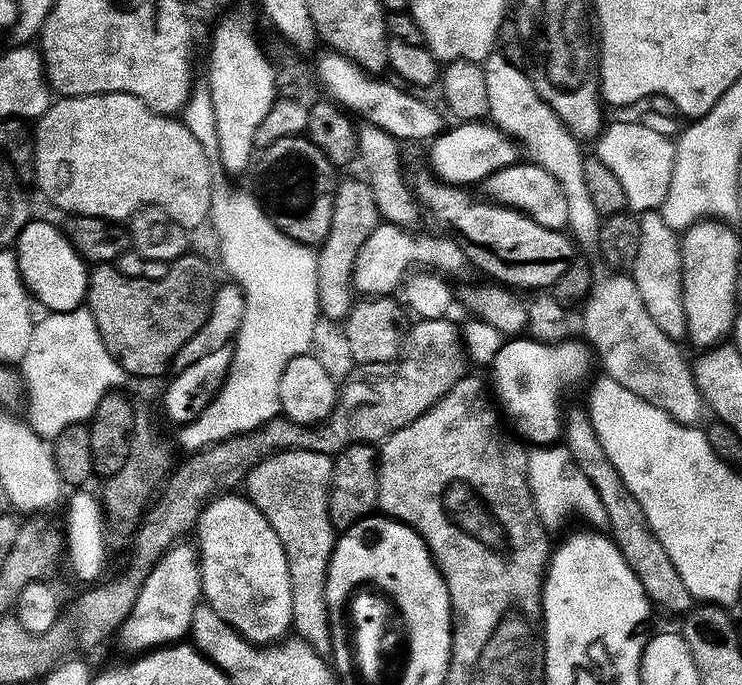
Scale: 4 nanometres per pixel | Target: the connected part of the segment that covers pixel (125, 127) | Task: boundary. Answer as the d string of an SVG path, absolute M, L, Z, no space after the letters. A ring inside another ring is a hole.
M104 92L101 96L66 96L57 99L44 111L44 115L35 121L34 147L36 149L36 163L34 165L35 187L40 187L48 195L49 202L57 204L62 211L68 212L67 214L97 216L103 220L124 222L144 204L153 204L162 210L166 210L166 214L170 214L170 218L174 218L174 222L178 222L189 230L195 230L203 220L205 223L209 219L212 211L214 171L212 172L213 165L206 158L198 138L194 138L194 134L179 119L170 116L160 116L156 112L150 111L143 102L130 94Z

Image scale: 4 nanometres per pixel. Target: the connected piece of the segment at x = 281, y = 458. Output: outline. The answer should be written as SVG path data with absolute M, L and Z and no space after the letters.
M291 448L258 462L258 466L250 470L243 482L248 499L263 514L266 522L270 522L274 534L278 534L278 542L282 542L286 550L295 633L321 654L327 653L332 647L332 625L328 604L324 600L328 563L337 537L328 513L332 462L333 457L326 454Z

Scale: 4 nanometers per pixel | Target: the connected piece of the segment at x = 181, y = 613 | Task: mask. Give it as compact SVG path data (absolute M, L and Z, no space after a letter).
M181 542L168 548L164 557L142 582L142 590L118 629L120 644L128 654L143 654L153 648L163 648L183 641L192 631L196 605L201 603L200 558L191 543Z

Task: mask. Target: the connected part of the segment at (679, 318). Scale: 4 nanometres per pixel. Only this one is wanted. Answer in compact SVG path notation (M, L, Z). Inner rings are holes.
M659 211L646 212L639 217L640 241L638 258L634 258L630 269L633 282L650 310L650 318L658 322L658 330L671 340L683 341L688 334L686 306L682 306L682 254L680 253L680 236L677 229L666 226Z

